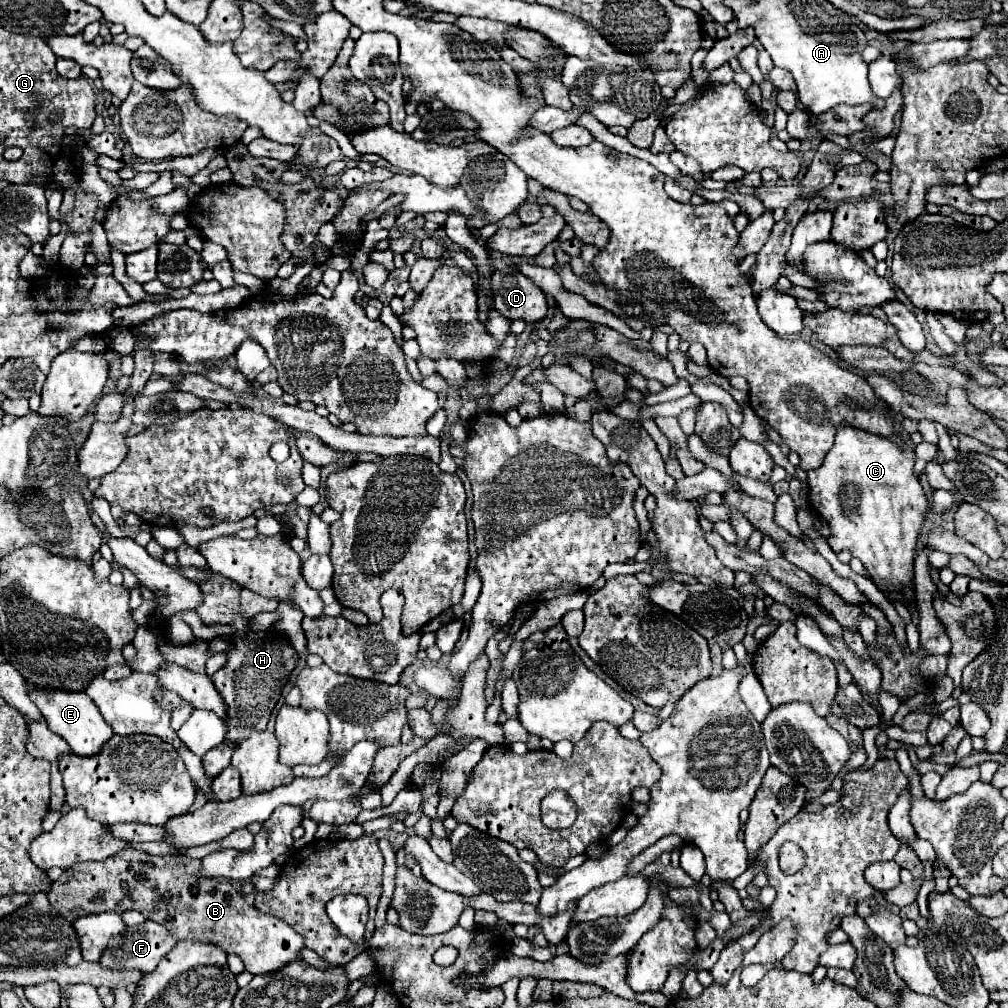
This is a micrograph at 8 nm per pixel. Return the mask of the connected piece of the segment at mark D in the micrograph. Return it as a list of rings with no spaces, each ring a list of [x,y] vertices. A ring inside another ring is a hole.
[[[495,271],[493,293],[493,307],[509,321],[523,319],[525,323],[533,325],[547,315],[547,301],[541,289],[523,273]]]

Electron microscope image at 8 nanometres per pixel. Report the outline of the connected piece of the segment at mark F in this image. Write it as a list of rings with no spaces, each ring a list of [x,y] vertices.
[[[147,919],[143,925],[127,927],[125,933],[113,937],[111,945],[107,945],[107,955],[103,953],[99,963],[107,969],[151,973],[175,945],[175,937],[163,925]]]

